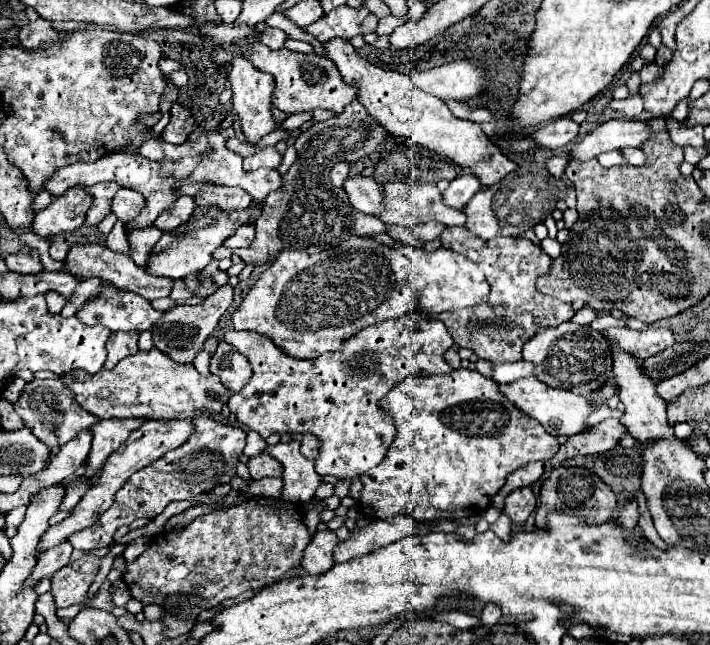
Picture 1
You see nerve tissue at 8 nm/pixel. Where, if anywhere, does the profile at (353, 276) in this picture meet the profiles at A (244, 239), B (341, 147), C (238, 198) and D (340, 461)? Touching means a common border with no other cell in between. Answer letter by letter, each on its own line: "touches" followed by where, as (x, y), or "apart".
A: apart
B: touches (322, 250)
C: apart
D: touches (343, 343)

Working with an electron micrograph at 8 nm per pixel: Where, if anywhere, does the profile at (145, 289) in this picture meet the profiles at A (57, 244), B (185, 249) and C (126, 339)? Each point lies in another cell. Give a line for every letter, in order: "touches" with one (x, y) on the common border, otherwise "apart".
A: touches (67, 252)
B: touches (157, 275)
C: apart

